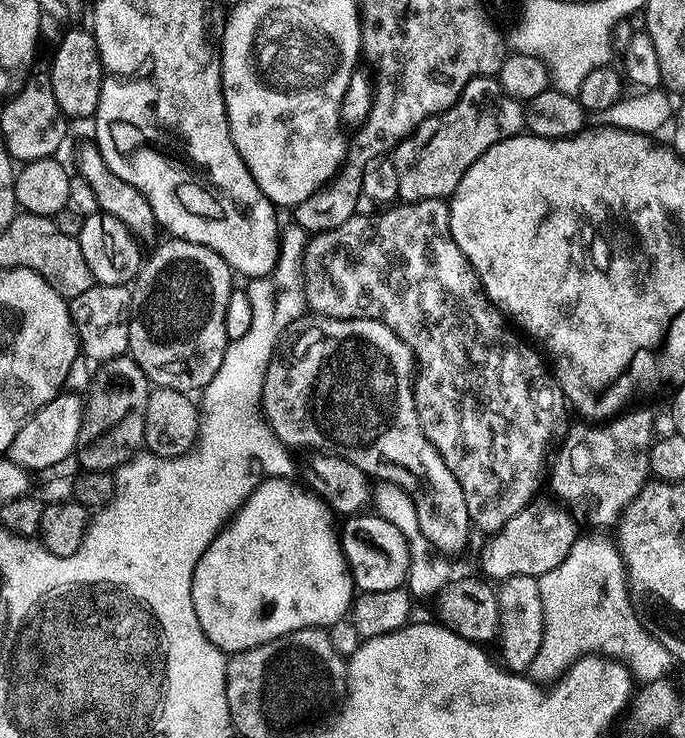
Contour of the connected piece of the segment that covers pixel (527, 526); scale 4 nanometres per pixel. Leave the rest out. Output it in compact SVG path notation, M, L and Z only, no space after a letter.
M533 499L531 504L518 510L518 514L514 514L514 518L510 518L510 522L506 522L506 526L502 526L481 550L480 564L484 567L485 577L493 576L488 578L496 582L511 576L539 578L554 570L554 566L558 566L558 562L570 554L570 546L574 546L578 535L575 518L566 509L540 499Z

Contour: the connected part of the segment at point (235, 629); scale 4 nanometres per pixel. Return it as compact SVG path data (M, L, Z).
M268 476L261 480L260 485L246 497L244 505L236 511L236 515L228 521L227 525L220 529L214 542L210 542L210 546L196 563L194 578L192 579L194 614L198 614L198 622L206 634L206 638L210 638L210 642L214 642L214 646L218 646L220 651L225 654L250 650L259 644L276 640L280 636L289 636L298 628L327 629L328 624L336 624L343 616L345 619L349 615L354 599L354 585L352 572L348 568L348 560L344 557L344 548L340 544L337 525L336 528L332 525L334 513L315 492L309 490L305 485L304 489L302 485L295 484L294 481L295 479L292 478L281 479L278 476Z

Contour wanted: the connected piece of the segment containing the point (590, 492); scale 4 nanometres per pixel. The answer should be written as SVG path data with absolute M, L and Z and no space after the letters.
M627 412L599 426L588 422L573 423L559 445L560 453L558 448L550 464L550 484L552 480L553 488L566 500L581 500L582 503L588 504L589 510L592 511L592 520L596 524L613 525L625 506L644 488L650 476L648 449L654 439L652 416L648 412Z

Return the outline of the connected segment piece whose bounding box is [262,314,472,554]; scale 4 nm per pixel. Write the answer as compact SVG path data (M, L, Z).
M304 314L292 323L276 346L266 370L262 407L265 420L286 446L301 444L304 450L330 452L358 466L368 478L389 480L402 486L402 490L410 494L414 510L418 510L418 526L422 534L426 534L437 552L460 552L467 546L468 532L472 528L466 494L462 494L458 478L450 474L446 462L442 462L422 430L413 387L412 351L394 330L390 330L390 326L377 320L330 320Z

